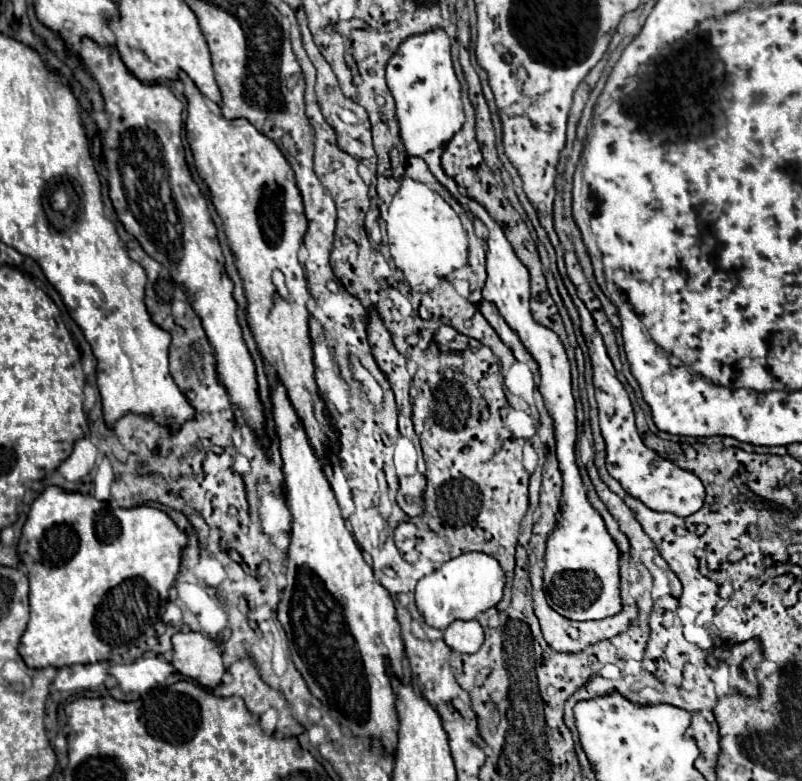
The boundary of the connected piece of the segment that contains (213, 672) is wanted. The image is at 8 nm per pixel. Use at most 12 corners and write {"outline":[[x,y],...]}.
{"outline":[[177,632],[173,668],[215,688],[221,648],[199,632]]}

